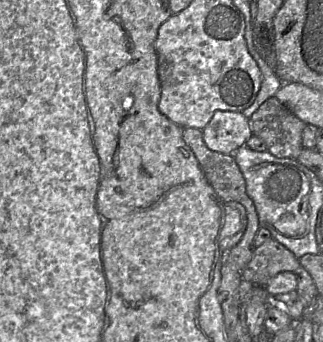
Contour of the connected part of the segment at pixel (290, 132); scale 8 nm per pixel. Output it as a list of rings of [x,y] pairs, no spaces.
[[[275,96],[268,98],[249,118],[252,135],[259,137],[267,146],[267,151],[278,158],[297,159],[302,145],[302,132],[306,123],[295,116]]]

